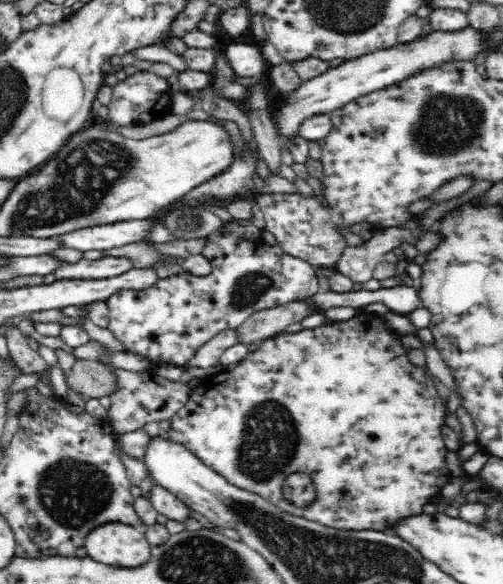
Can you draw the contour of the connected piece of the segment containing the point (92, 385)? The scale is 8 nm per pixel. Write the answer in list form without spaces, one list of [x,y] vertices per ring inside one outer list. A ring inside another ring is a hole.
[[[91,359],[77,360],[72,371],[66,375],[66,383],[86,399],[110,396],[119,390],[112,368]]]

